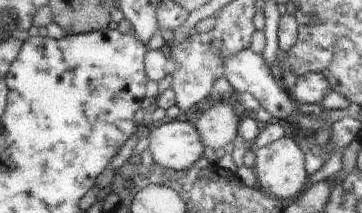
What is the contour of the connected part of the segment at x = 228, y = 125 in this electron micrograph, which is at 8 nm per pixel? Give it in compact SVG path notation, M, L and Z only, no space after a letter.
M220 100L214 102L193 124L202 136L203 144L216 151L219 148L227 148L227 144L235 138L239 118L241 116L233 112L229 100Z

